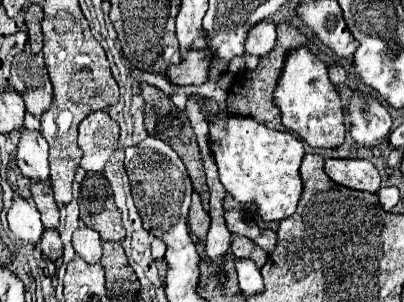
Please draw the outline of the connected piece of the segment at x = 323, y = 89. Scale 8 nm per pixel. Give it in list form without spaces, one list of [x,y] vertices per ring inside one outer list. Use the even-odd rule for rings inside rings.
[[[297,48],[287,56],[279,86],[275,90],[275,104],[281,110],[281,122],[313,148],[335,148],[343,144],[347,122],[343,102],[327,78],[327,68],[307,48]]]

